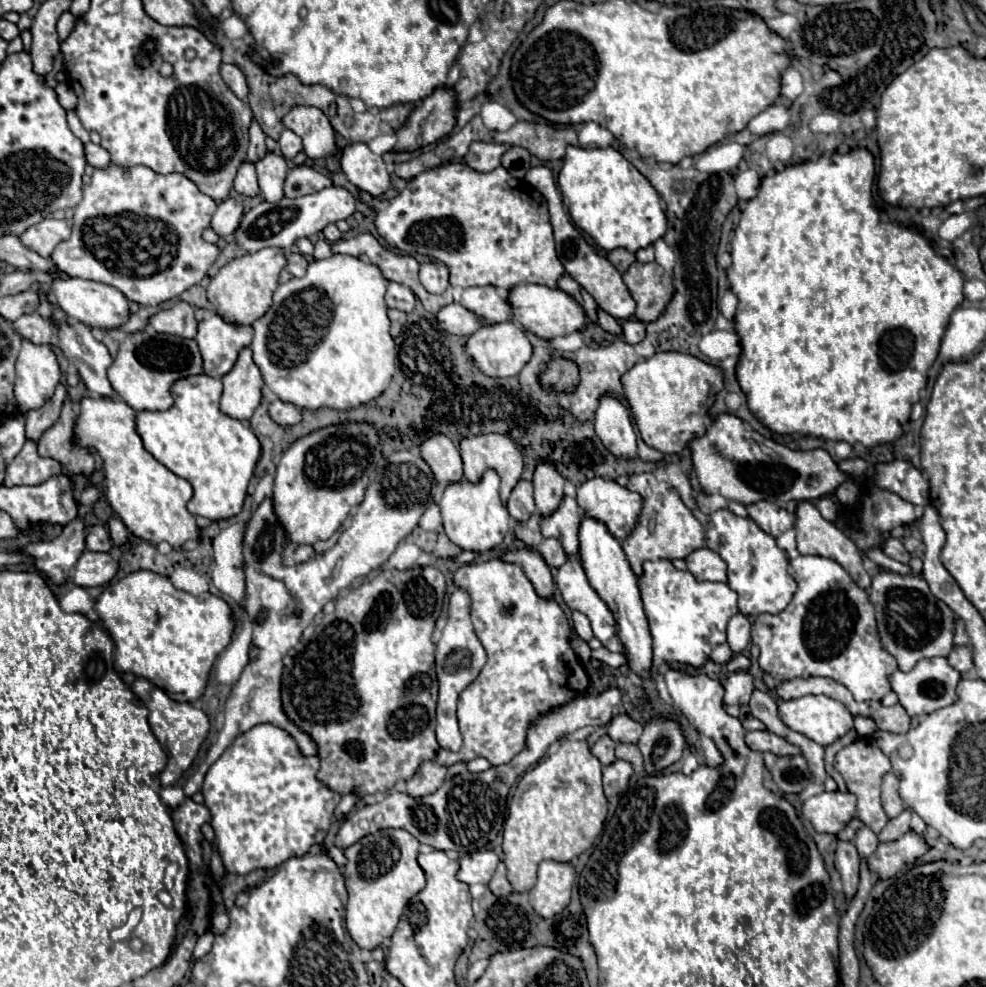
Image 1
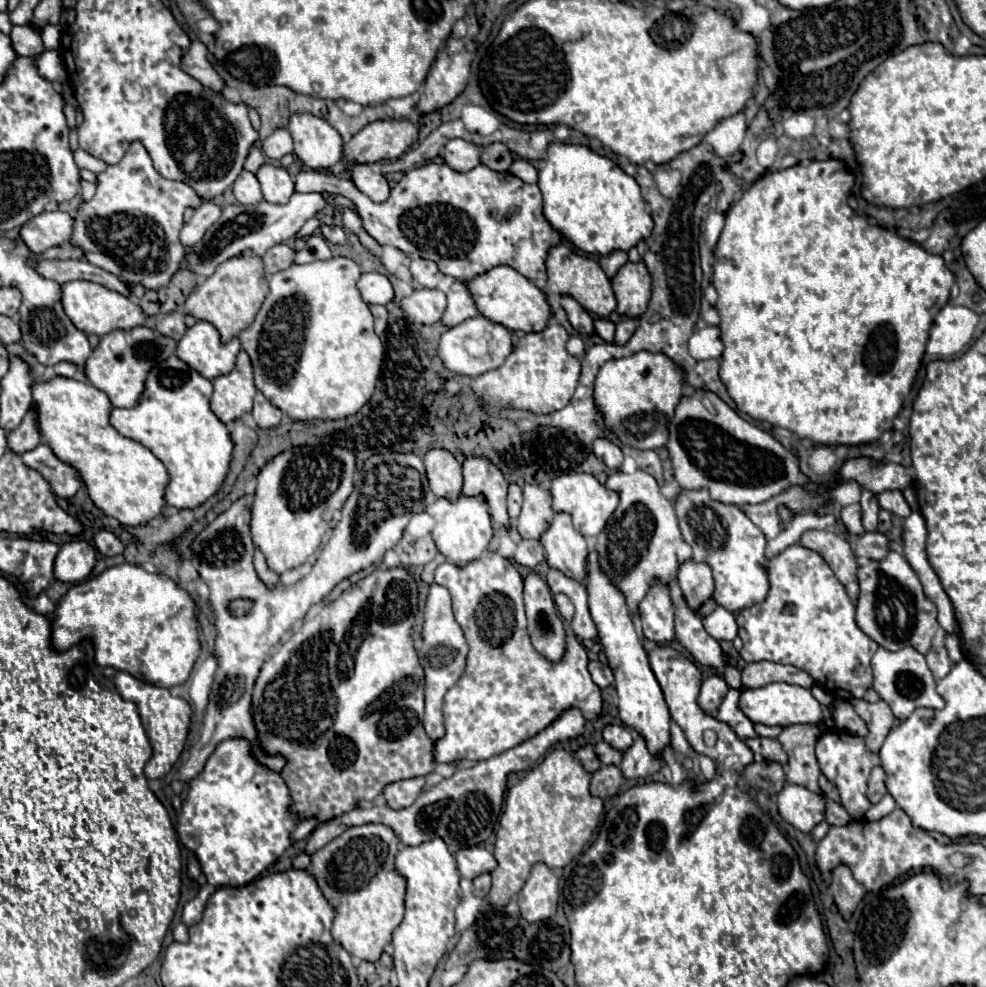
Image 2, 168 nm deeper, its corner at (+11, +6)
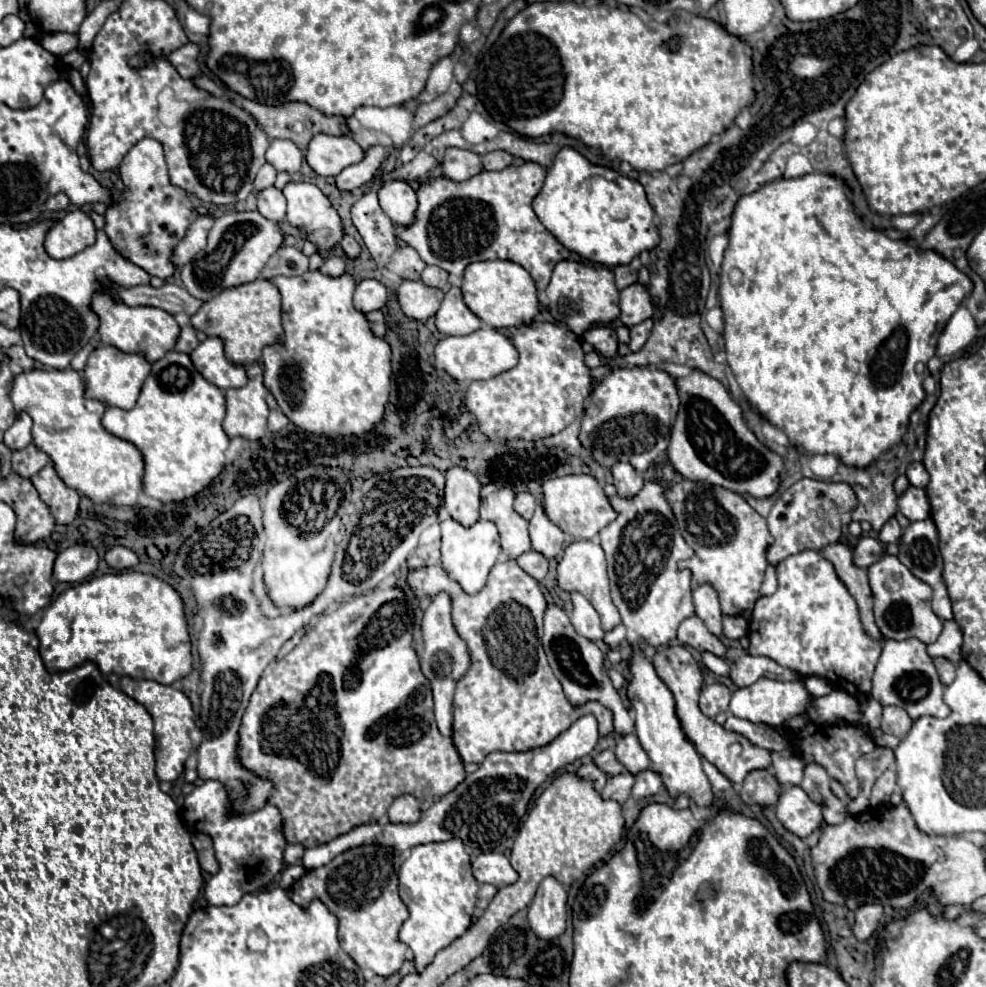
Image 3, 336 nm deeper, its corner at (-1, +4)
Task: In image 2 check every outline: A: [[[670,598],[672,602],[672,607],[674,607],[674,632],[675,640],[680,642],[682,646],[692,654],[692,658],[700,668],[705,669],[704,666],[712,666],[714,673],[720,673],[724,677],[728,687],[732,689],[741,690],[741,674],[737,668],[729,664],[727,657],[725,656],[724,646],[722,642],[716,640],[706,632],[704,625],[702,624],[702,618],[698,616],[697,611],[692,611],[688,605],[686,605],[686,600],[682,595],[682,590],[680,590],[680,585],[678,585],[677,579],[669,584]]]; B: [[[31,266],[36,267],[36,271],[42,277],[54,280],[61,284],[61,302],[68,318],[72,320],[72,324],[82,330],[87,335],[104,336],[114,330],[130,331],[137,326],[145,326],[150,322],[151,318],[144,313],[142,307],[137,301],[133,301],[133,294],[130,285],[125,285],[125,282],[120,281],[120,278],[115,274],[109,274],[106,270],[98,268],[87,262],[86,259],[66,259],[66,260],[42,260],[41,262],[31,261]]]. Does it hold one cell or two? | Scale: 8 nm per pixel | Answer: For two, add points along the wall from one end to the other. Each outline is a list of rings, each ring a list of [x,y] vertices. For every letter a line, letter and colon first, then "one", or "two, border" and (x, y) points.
A: one
B: two, border (61, 285), (73, 279), (85, 279), (100, 283), (113, 291), (131, 298)

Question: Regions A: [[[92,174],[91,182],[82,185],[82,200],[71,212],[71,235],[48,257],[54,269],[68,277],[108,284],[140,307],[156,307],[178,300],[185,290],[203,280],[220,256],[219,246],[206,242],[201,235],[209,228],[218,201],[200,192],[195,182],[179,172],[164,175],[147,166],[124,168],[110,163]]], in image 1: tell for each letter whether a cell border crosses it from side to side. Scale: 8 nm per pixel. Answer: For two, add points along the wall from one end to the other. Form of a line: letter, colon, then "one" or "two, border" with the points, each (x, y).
A: one

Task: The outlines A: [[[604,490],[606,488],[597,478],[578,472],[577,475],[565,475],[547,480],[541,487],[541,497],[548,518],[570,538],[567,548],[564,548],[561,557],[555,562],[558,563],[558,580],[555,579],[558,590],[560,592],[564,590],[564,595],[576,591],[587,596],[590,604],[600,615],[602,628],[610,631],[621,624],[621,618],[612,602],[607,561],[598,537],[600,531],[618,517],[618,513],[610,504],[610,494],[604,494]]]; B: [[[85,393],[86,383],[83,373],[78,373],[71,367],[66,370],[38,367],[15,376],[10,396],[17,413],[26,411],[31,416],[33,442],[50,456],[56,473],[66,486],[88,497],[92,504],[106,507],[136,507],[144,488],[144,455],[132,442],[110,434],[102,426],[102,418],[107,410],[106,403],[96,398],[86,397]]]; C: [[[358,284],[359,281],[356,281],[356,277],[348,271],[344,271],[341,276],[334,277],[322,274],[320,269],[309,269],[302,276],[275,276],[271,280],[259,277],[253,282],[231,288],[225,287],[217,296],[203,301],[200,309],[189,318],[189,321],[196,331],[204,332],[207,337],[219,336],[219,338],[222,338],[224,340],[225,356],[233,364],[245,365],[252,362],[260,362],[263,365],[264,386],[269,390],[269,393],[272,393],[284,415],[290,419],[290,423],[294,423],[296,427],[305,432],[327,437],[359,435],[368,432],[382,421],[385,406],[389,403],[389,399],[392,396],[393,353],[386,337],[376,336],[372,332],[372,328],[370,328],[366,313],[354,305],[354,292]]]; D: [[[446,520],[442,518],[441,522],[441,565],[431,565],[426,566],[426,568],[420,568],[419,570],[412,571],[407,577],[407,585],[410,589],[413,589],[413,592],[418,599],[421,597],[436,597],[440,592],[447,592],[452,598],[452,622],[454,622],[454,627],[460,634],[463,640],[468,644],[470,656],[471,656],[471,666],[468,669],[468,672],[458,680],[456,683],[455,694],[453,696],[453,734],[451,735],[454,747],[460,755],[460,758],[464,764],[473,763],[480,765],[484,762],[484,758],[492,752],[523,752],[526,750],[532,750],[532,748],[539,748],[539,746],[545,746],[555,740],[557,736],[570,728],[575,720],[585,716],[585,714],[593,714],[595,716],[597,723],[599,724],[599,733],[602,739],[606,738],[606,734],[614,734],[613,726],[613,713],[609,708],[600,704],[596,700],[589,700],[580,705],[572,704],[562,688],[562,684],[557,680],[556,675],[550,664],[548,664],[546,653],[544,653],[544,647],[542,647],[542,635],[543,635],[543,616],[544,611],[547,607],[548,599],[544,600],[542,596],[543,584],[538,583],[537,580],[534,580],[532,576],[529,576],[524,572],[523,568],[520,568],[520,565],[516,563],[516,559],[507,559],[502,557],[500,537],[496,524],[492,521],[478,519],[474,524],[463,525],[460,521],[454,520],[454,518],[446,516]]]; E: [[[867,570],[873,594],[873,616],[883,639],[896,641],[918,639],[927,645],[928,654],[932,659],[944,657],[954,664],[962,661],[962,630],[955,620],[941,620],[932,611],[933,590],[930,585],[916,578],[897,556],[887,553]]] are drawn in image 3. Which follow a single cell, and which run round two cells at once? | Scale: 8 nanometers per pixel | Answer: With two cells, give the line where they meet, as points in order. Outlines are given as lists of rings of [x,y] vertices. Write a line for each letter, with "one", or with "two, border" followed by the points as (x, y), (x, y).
A: two, border (570, 540), (573, 538), (594, 538), (597, 540)
B: one
C: two, border (271, 280), (280, 295), (282, 332), (278, 340), (268, 344), (261, 351), (260, 361)
D: two, border (502, 557), (489, 570), (485, 584), (472, 593), (468, 593), (463, 589), (441, 564)
E: two, border (944, 621), (937, 637), (932, 643), (927, 645)

